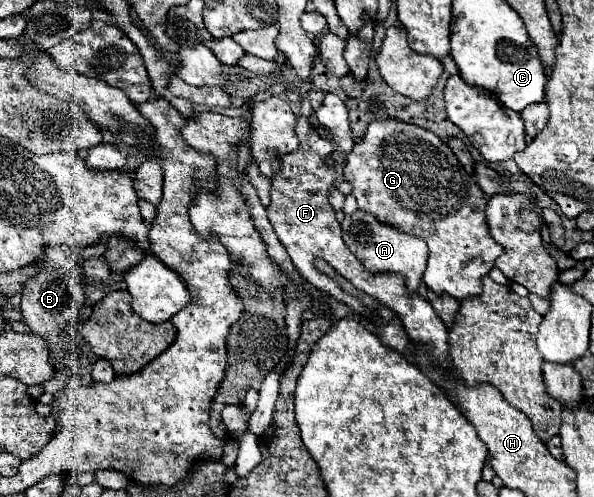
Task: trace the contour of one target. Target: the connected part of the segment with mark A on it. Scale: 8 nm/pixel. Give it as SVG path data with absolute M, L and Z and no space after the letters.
M355 210L351 216L345 216L341 222L343 228L343 240L349 246L349 250L353 254L357 254L361 258L361 262L365 264L365 268L369 268L369 272L397 272L403 274L407 278L407 288L409 292L415 292L421 278L423 278L423 270L427 266L427 244L413 236L413 234L405 234L397 228L391 228L383 222L379 222L373 214L365 212L365 210Z

